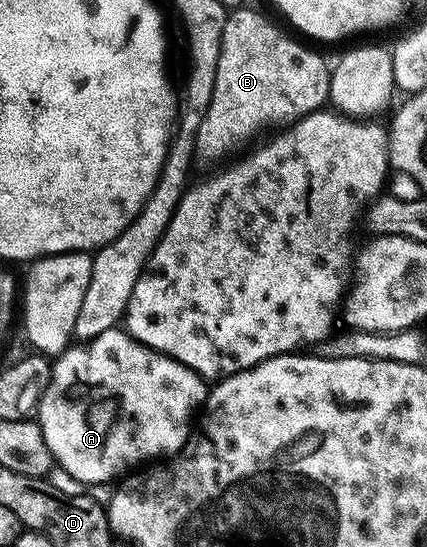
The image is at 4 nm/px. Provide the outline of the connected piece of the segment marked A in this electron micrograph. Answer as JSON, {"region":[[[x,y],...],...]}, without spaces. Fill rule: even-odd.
{"region":[[[114,327],[92,339],[76,342],[66,351],[54,356],[51,365],[51,380],[39,402],[37,422],[45,437],[45,445],[49,445],[49,453],[55,458],[58,470],[63,470],[69,478],[76,479],[79,483],[107,483],[110,479],[118,480],[120,477],[126,476],[132,469],[142,468],[152,461],[178,455],[179,450],[187,444],[187,438],[191,436],[193,420],[202,408],[203,402],[207,400],[208,390],[208,384],[193,369],[181,365],[181,361],[171,359],[168,355],[157,353],[152,347],[141,345],[133,336],[128,335],[126,330]]]}

